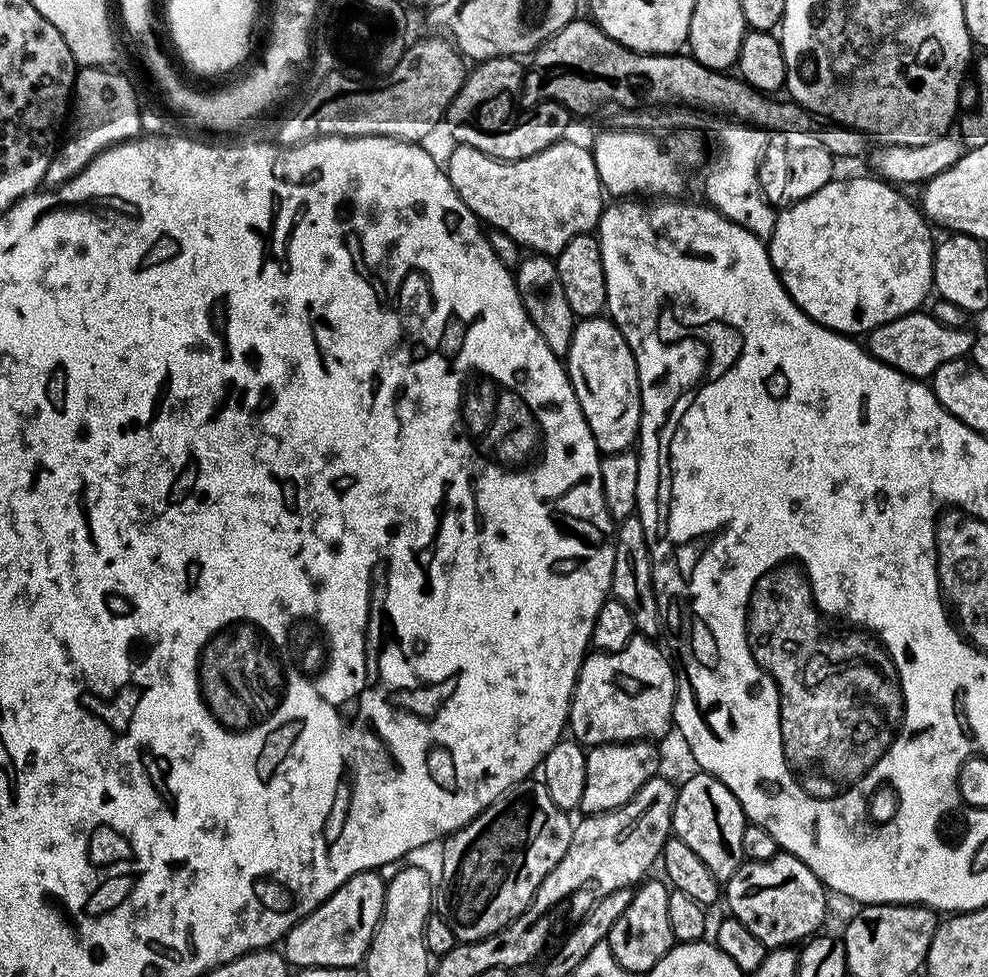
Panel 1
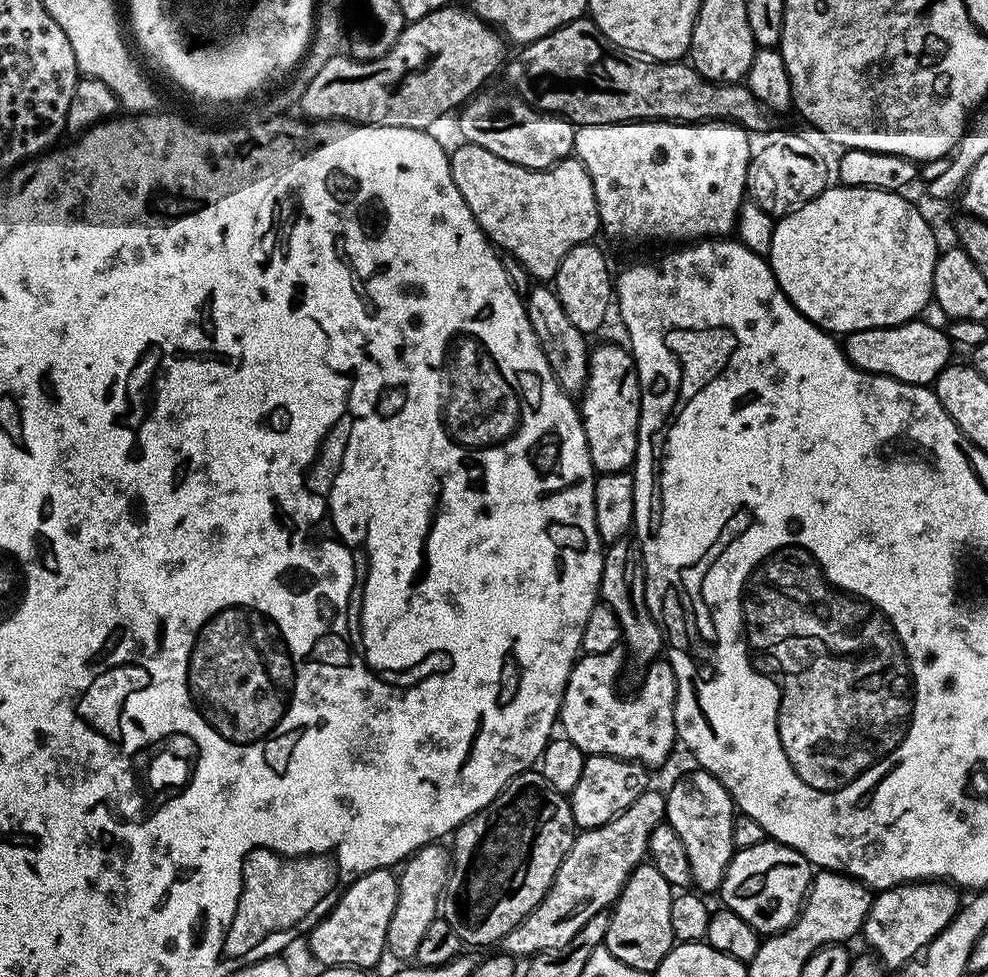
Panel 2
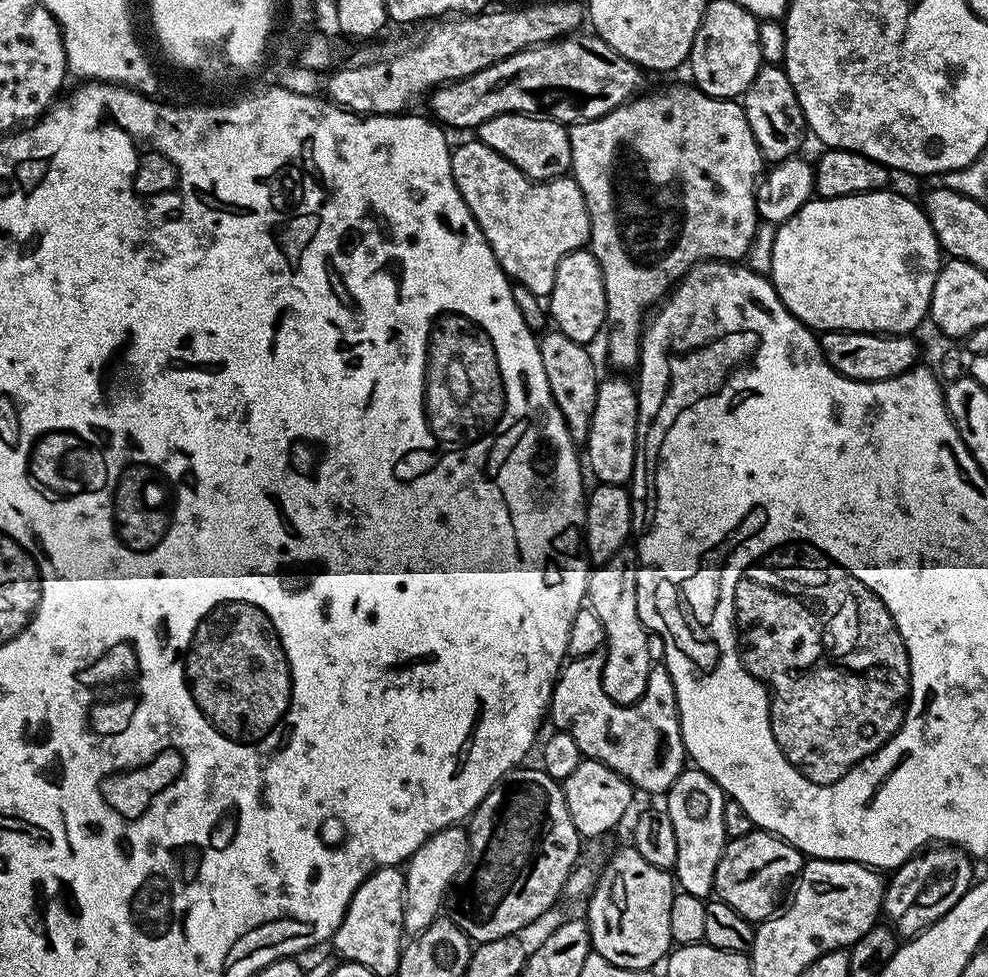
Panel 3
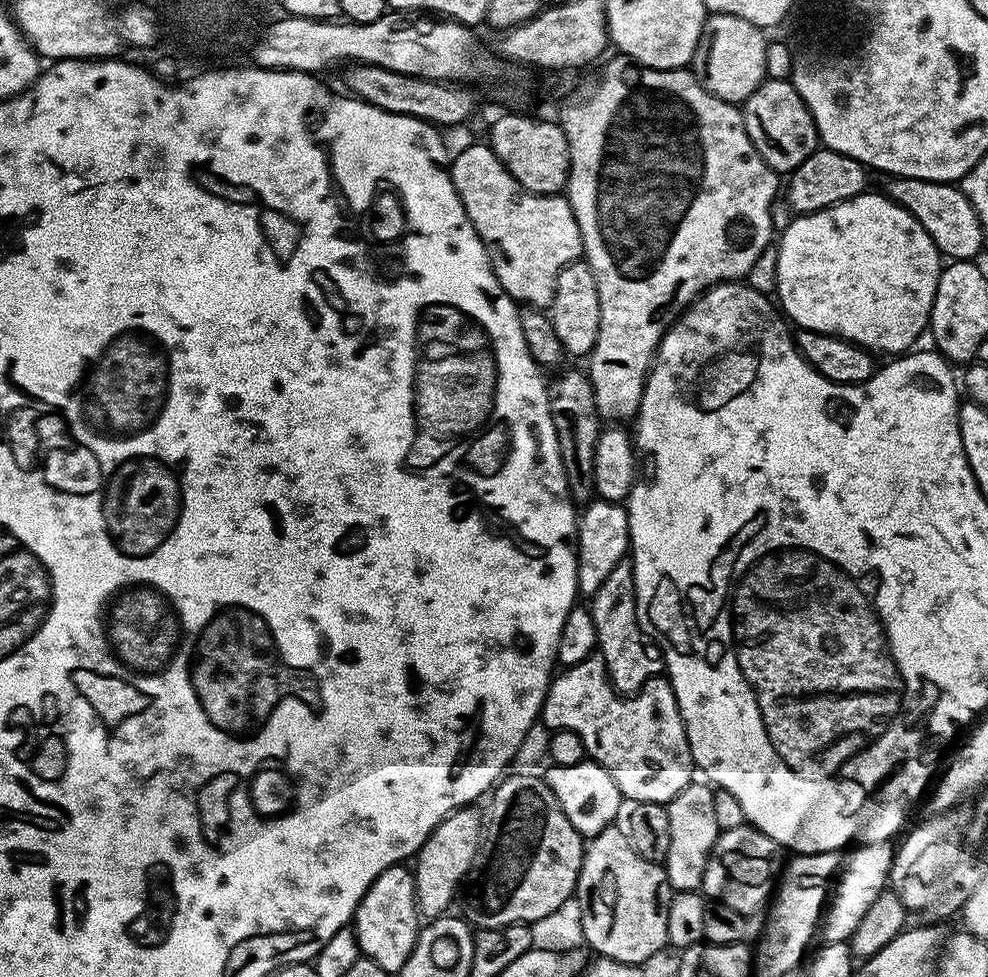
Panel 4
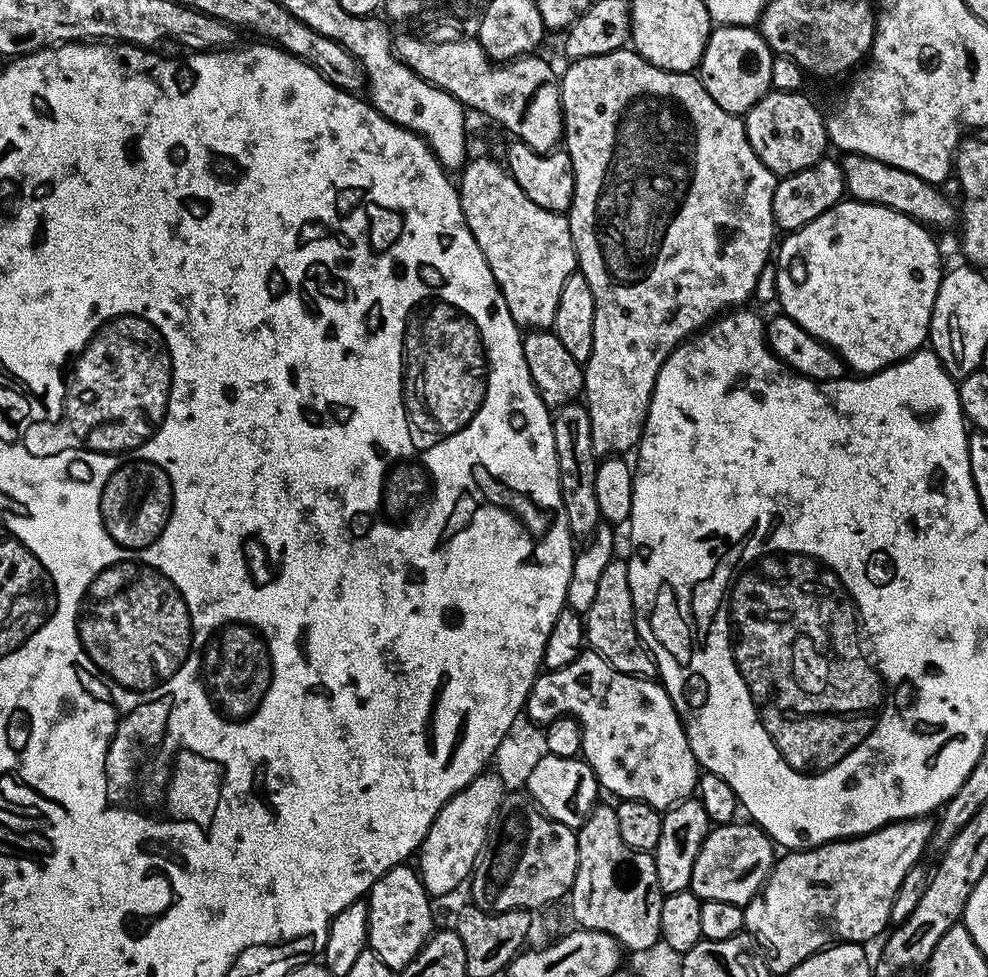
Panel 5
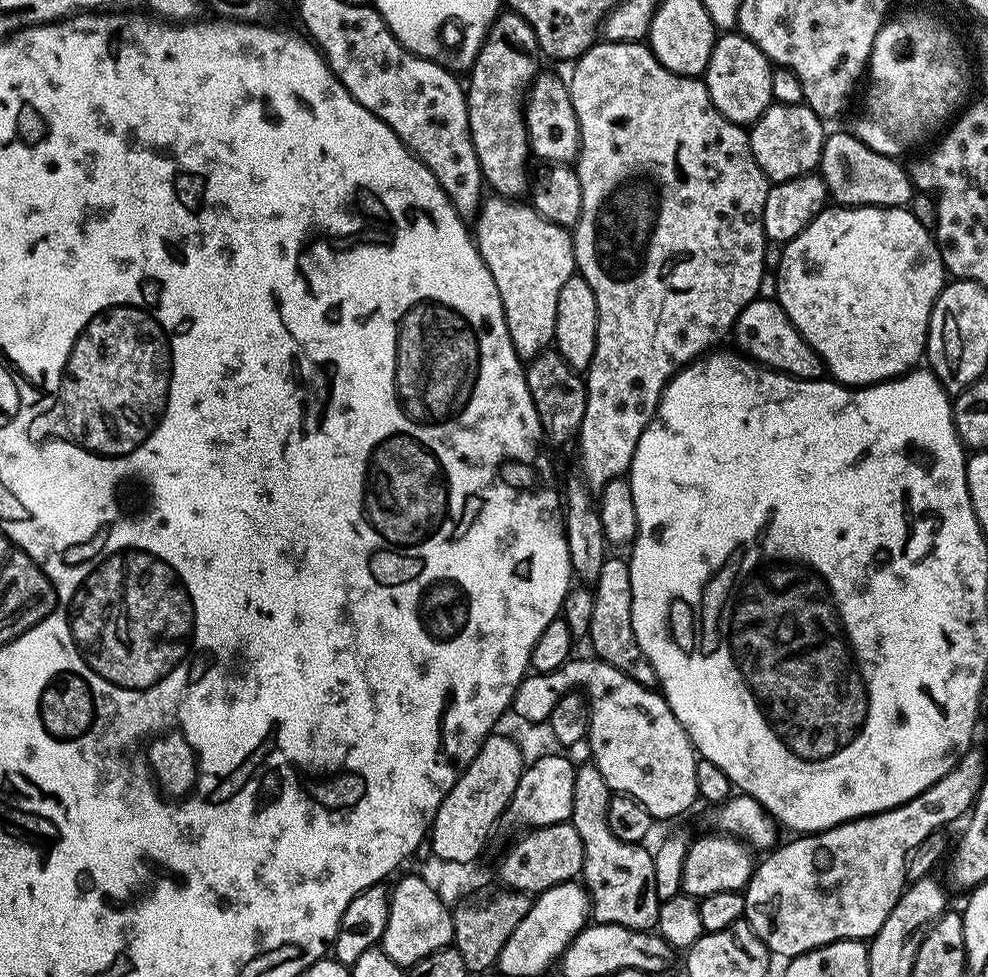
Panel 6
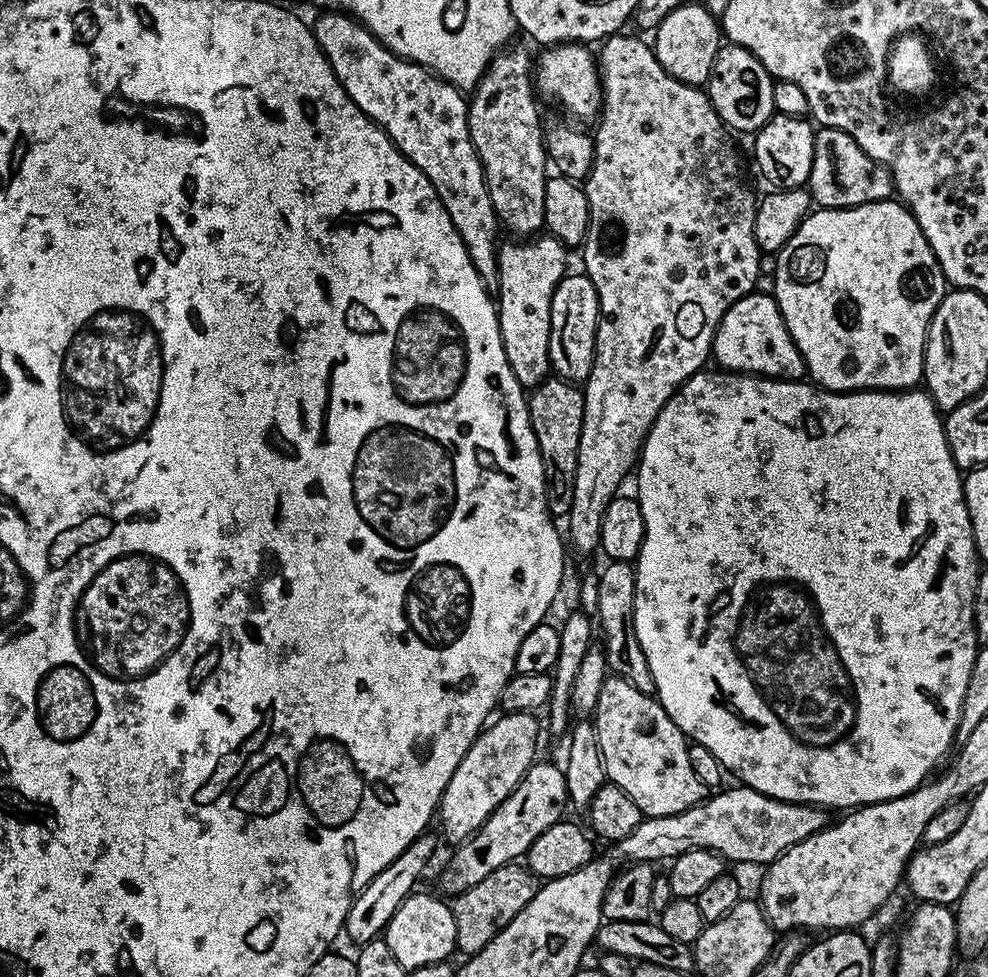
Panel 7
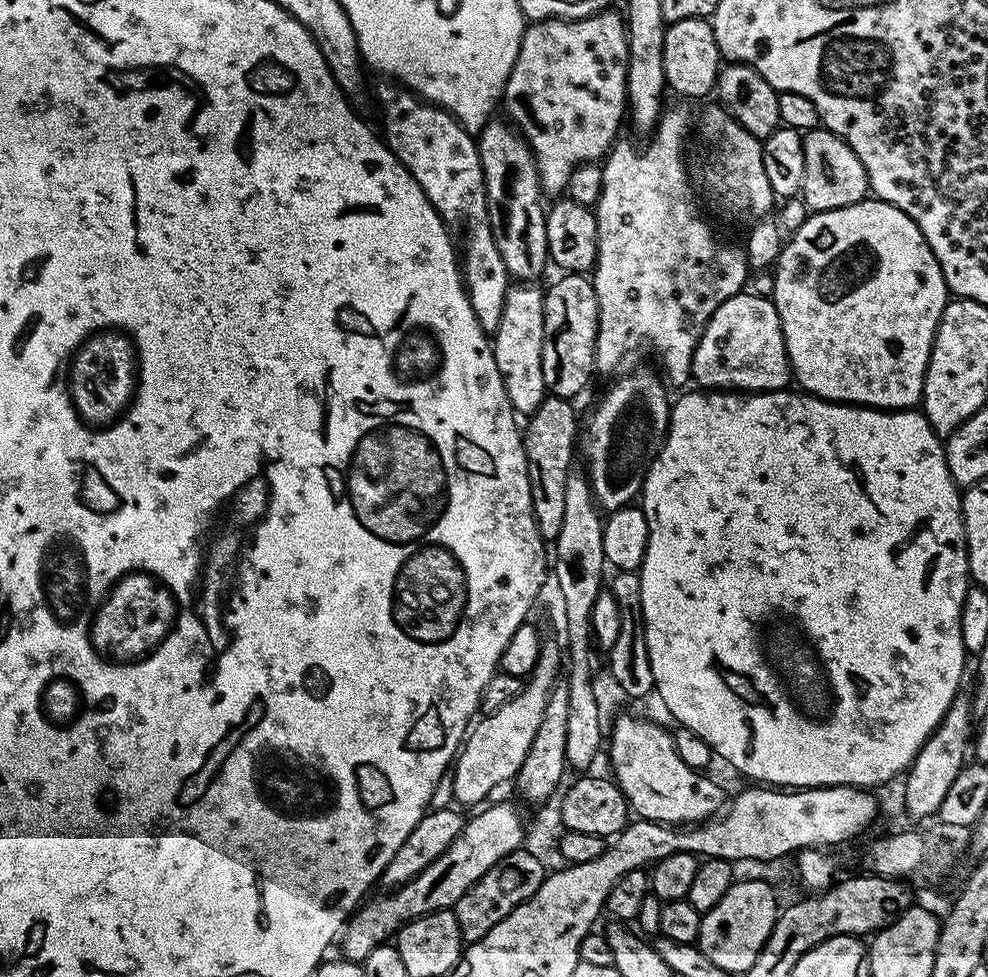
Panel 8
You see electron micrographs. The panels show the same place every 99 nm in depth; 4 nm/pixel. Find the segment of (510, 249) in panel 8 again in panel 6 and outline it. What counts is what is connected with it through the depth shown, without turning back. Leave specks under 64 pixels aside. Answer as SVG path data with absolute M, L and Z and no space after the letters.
M501 11L491 30L486 34L482 46L473 60L466 79L466 95L468 98L468 125L470 138L474 142L474 154L478 154L478 166L484 175L484 183L495 195L509 198L520 198L530 188L530 149L528 147L528 131L524 125L524 105L526 93L533 80L541 71L542 65L536 59L541 59L542 53L538 46L538 38L517 12Z

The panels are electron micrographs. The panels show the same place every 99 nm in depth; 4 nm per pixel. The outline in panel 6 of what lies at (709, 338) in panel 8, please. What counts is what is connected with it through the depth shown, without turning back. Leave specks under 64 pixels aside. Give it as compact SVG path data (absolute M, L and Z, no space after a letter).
M759 298L750 301L738 314L734 337L735 347L743 355L753 359L757 364L765 368L774 368L778 372L785 372L788 376L796 376L800 380L825 379L826 369L820 355L806 342L792 320L781 306L779 299L761 300Z

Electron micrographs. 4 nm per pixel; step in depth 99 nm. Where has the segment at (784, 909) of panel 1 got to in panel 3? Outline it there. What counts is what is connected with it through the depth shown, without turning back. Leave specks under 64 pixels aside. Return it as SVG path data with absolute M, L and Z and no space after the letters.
M763 830L747 832L746 835L729 839L725 843L716 871L715 895L748 920L767 920L781 907L780 895L783 894L784 887L788 883L789 887L799 877L800 869L805 863L801 852L780 837Z

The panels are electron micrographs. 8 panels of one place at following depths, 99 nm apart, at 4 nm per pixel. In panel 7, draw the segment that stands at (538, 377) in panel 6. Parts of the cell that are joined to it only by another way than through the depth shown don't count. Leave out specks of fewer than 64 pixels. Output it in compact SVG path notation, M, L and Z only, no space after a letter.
M549 378L540 384L527 397L528 413L534 434L538 438L538 450L542 454L544 481L546 482L546 502L553 517L567 517L570 506L574 502L574 478L578 470L578 442L582 434L582 418L584 417L584 393L575 383L559 378Z

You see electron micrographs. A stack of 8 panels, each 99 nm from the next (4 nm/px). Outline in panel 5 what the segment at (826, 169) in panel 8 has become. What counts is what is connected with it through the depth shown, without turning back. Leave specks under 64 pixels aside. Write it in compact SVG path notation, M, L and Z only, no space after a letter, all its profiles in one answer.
M848 154L843 159L839 161L839 166L844 171L844 187L851 199L860 200L863 204L881 204L893 208L932 230L948 228L951 224L953 227L957 223L957 205L955 203L952 205L940 193L941 189L937 185L918 178L918 174L898 170L898 166L890 166L886 162L878 162L865 156Z

